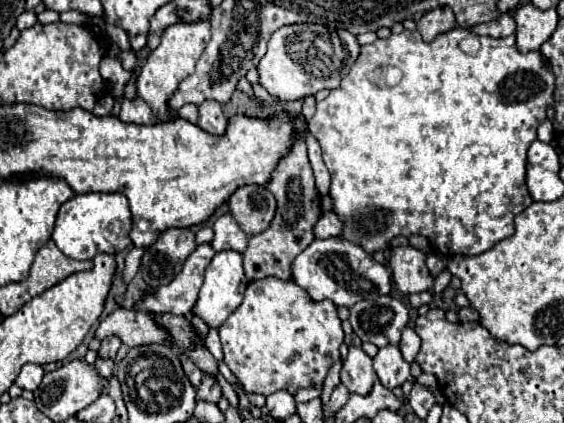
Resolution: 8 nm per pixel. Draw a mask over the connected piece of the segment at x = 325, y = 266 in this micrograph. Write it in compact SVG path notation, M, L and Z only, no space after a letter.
M343 238L313 240L293 262L293 280L309 292L315 302L331 300L335 306L351 308L359 300L377 300L393 290L391 274L385 264L373 260L359 244Z

